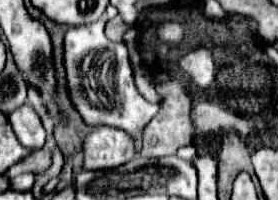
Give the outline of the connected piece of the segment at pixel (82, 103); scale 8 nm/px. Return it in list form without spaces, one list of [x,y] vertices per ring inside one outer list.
[[[96,20],[92,24],[68,28],[66,32],[64,62],[68,72],[70,98],[86,124],[106,122],[108,126],[128,132],[134,140],[140,140],[142,130],[156,116],[158,104],[152,104],[140,96],[140,92],[134,86],[126,46],[122,42],[108,40],[104,34],[104,24],[106,20]]]

